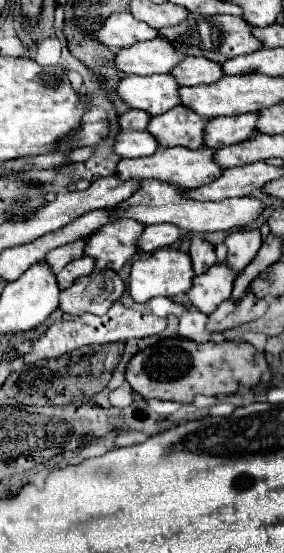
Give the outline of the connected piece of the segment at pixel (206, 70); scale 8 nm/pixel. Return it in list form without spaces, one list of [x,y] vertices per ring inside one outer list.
[[[187,56],[187,60],[181,60],[171,72],[169,72],[179,86],[195,86],[195,84],[213,84],[223,76],[221,66],[205,60]]]

